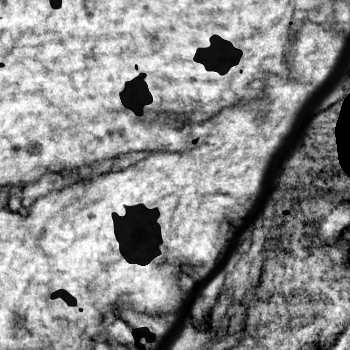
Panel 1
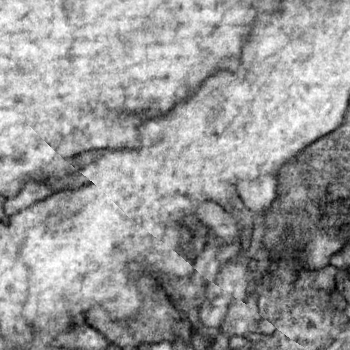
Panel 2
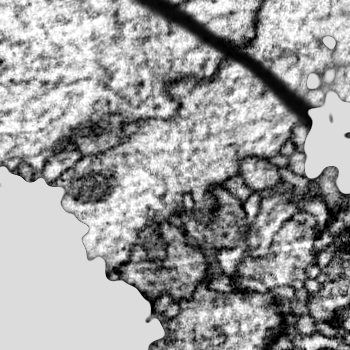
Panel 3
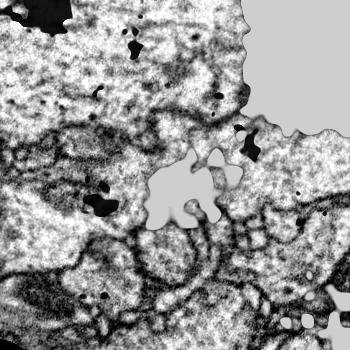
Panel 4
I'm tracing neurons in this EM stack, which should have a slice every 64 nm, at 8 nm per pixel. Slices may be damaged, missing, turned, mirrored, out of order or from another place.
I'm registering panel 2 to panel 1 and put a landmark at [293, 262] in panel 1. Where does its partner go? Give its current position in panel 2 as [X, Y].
[279, 285]

